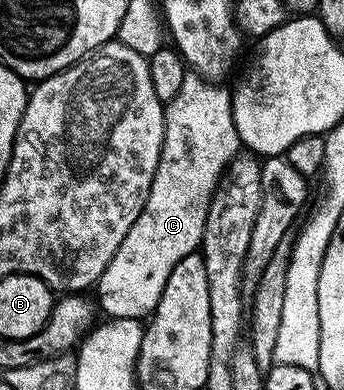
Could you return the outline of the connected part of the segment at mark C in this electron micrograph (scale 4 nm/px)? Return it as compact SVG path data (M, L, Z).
M185 72L181 90L172 101L165 104L163 149L146 203L94 287L95 294L98 293L97 306L103 314L106 313L104 315L107 318L141 320L155 312L170 272L179 260L199 250L212 194L227 164L239 154L241 147L237 128L234 127L231 92L222 88L221 84L207 81L194 72Z

